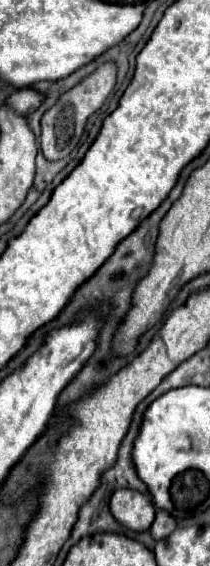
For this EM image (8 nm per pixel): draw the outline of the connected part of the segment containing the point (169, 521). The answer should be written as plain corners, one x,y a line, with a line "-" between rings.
157,510
155,522
151,524
151,534
153,534
155,540
163,540
163,538
167,538
175,530
175,526
177,526
177,522
175,522
175,518
169,512

